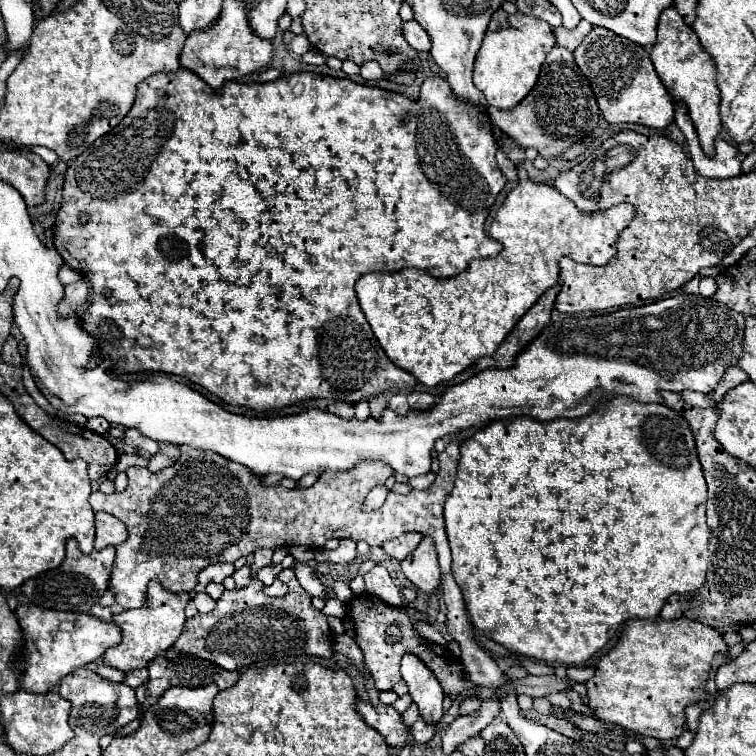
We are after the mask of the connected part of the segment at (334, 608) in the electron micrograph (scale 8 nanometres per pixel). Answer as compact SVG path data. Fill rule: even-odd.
M327 598L323 612L325 612L327 616L337 616L337 618L343 620L345 614L347 614L347 606L345 606L341 600L337 600L337 598Z

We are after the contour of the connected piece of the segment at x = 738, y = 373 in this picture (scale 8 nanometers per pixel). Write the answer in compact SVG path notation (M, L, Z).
M735 366L735 368L727 370L727 376L723 378L723 384L719 384L719 388L715 388L715 392L711 392L713 400L719 402L721 396L723 396L727 390L731 390L733 386L737 386L737 384L741 384L741 382L745 382L745 380L749 380L749 376L747 376L747 372L743 372L741 368Z

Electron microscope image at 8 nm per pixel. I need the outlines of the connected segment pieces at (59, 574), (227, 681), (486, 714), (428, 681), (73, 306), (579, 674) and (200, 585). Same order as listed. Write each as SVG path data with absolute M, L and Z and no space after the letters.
M75 538L67 540L67 556L63 564L55 570L43 572L23 584L23 594L29 598L31 604L53 608L53 610L67 610L67 612L89 612L93 604L99 602L103 592L109 584L109 574L115 562L115 548L107 546L103 550L93 550L91 554L83 554Z
M159 654L149 662L147 670L149 670L147 690L151 696L161 696L167 688L173 686L199 688L207 684L217 684L219 690L225 690L239 680L239 672L223 670L221 666L209 660L187 654L183 654L183 658L173 660Z
M489 698L481 702L481 708L471 716L459 716L445 732L443 732L443 752L451 754L461 742L467 738L479 734L483 728L487 728L493 718L501 712L501 698Z
M407 652L401 660L401 676L409 686L409 694L413 702L419 706L421 716L427 722L439 722L443 716L441 704L443 704L443 688L435 674L427 668L427 664L419 658Z
M85 280L65 286L65 296L63 296L63 300L59 302L59 308L57 308L59 318L75 316L75 310L81 310L81 306L85 304L87 294L89 294L89 284Z
M585 666L585 667L568 667L567 677L570 680L579 683L585 683L589 678L593 677L595 674L595 667Z
M211 564L211 566L207 566L207 568L203 568L201 572L199 572L199 582L197 582L197 588L195 590L203 590L209 582L223 582L227 576L231 576L235 572L235 568L233 568L233 564Z

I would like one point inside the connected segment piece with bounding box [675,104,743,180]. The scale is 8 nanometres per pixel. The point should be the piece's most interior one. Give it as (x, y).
(726, 164)

